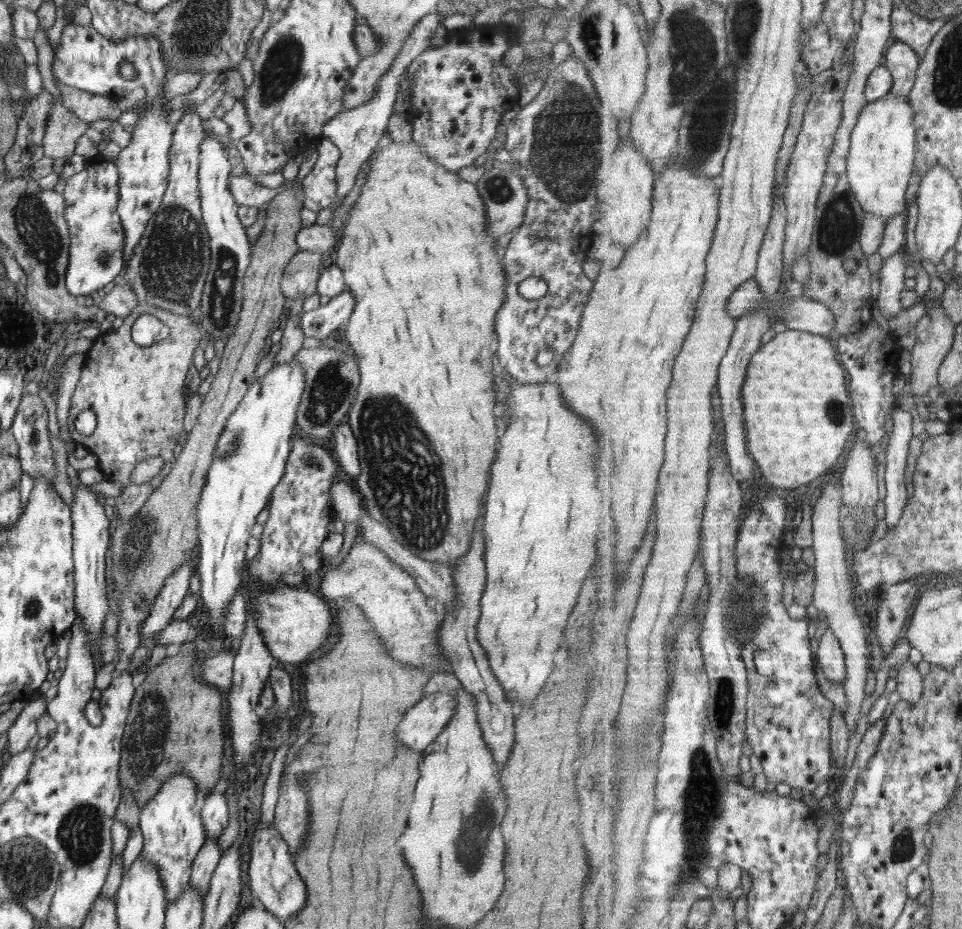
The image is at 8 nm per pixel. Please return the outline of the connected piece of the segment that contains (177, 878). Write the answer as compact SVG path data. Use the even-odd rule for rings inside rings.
M172 774L148 804L144 804L139 815L139 827L144 838L141 860L151 864L159 872L167 908L189 886L192 866L198 852L205 844L204 824L200 816L201 797L196 790L194 780L186 774Z

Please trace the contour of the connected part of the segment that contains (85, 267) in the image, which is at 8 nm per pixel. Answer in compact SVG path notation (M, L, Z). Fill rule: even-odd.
M103 155L93 158L86 164L82 172L68 177L64 186L65 210L64 217L68 221L70 235L69 262L66 270L65 284L68 292L81 299L96 293L106 284L110 284L120 274L124 266L124 228L118 214L120 186L119 175L115 162L108 161Z

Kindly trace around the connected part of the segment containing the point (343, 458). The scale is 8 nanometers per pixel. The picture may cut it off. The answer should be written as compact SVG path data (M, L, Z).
M344 422L334 430L333 437L336 442L336 456L338 464L342 468L345 476L350 480L355 480L360 474L360 460L358 460L358 444L354 439L349 423Z

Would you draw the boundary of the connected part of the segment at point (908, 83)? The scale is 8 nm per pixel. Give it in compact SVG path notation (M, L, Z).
M896 40L887 54L886 65L895 74L894 93L910 96L919 79L922 55L911 44Z

